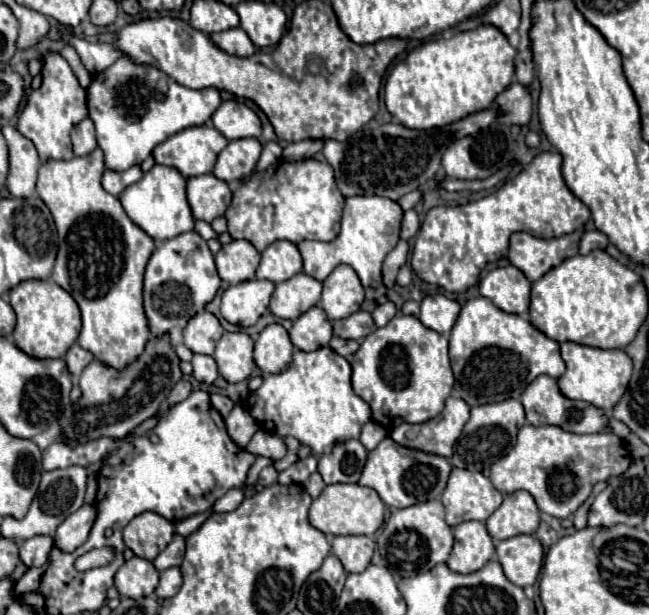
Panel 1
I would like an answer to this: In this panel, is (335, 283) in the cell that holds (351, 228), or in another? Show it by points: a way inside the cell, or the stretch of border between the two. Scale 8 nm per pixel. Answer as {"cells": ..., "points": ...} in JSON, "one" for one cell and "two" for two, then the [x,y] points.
{"cells":"two","points":[[323,283],[338,266],[347,264],[358,274],[358,278],[360,278],[360,282],[365,288]]}

